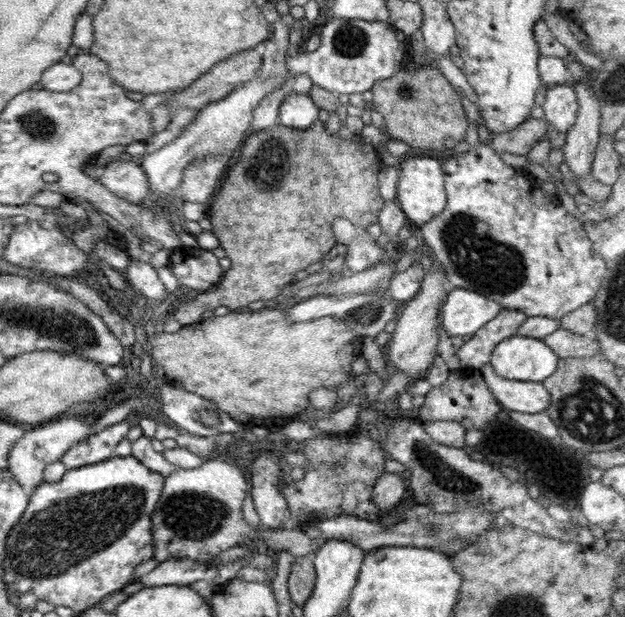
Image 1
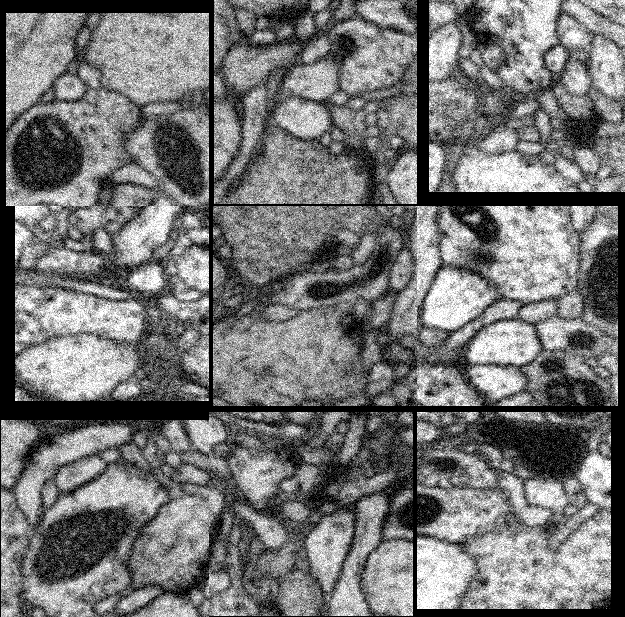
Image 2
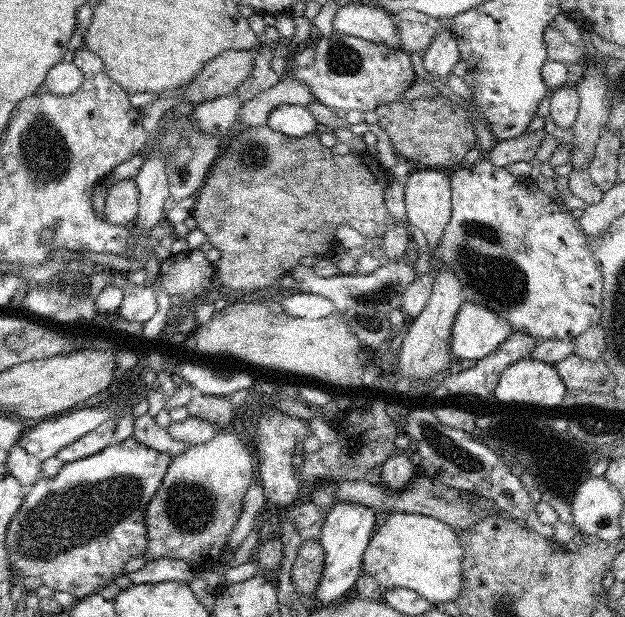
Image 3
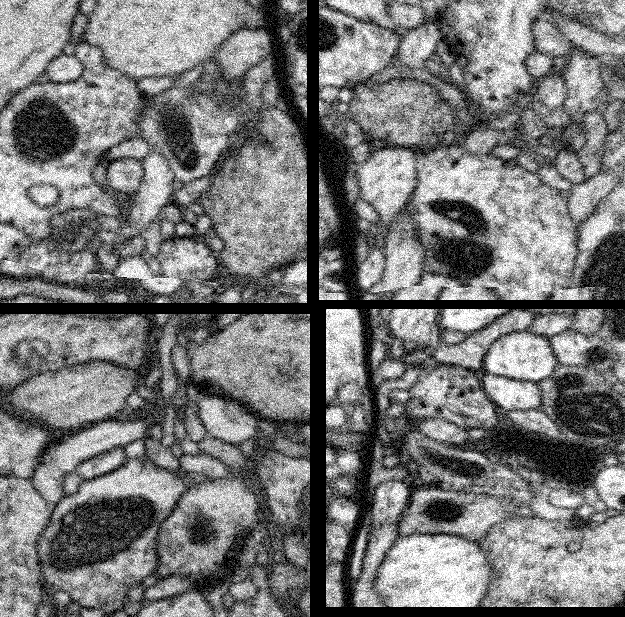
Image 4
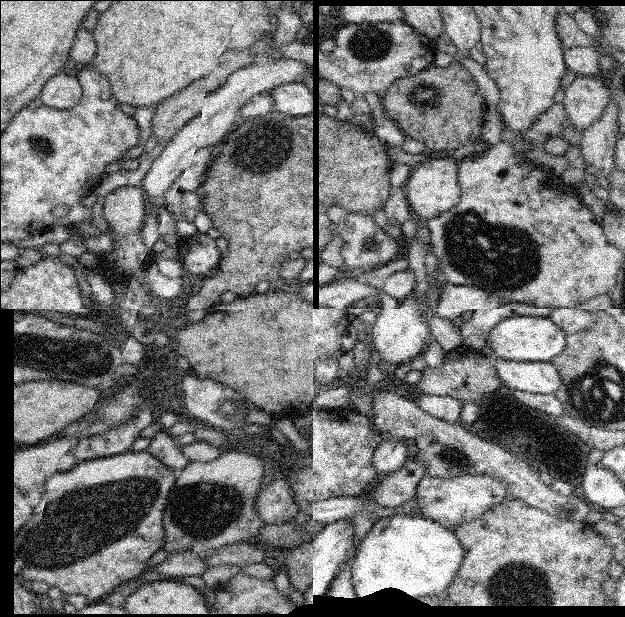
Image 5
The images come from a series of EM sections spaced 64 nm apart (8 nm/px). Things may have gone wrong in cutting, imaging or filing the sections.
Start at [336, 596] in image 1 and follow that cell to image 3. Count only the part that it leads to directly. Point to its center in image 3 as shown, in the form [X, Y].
[346, 532]

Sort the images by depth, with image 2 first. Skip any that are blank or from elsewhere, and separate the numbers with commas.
2, 4, 3, 1, 5

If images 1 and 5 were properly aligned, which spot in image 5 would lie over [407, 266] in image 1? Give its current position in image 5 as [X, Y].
[407, 263]

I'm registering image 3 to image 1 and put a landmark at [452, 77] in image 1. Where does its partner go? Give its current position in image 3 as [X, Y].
[460, 93]

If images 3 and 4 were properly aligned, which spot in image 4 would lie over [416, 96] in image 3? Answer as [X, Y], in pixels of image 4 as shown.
[398, 74]

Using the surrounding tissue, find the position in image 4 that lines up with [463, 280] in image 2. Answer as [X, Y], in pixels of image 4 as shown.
[450, 281]

